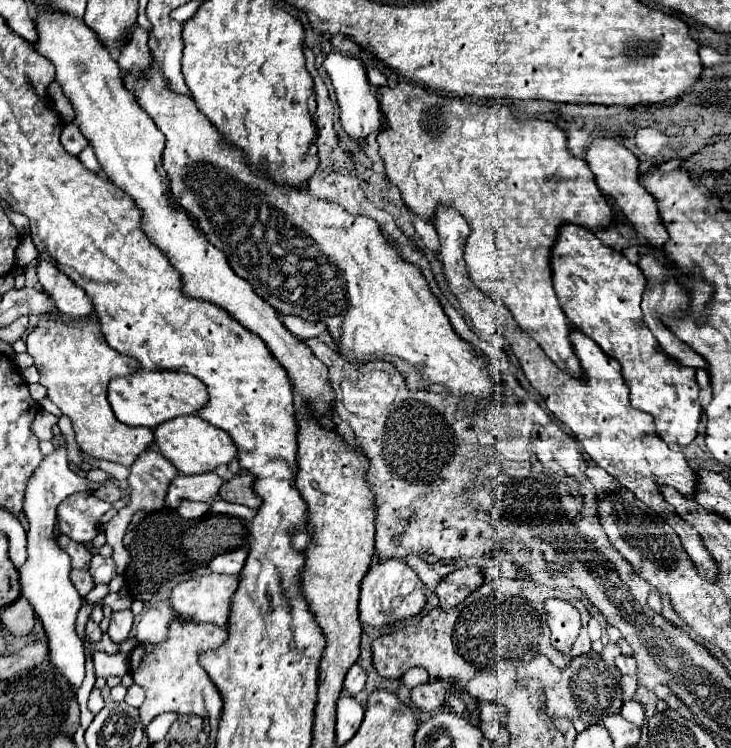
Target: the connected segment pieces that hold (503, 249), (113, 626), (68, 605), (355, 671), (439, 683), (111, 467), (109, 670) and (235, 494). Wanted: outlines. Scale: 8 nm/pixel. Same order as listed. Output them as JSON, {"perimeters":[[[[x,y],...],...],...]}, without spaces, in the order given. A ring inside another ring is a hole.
{"perimeters":[[[[408,82],[399,83],[396,88],[380,88],[380,106],[382,106],[382,112],[384,112],[384,120],[386,120],[386,128],[380,132],[378,136],[378,144],[380,144],[380,158],[384,160],[384,168],[386,168],[386,178],[398,186],[400,194],[402,194],[402,200],[404,204],[420,218],[424,218],[426,222],[434,222],[434,214],[436,214],[436,208],[438,206],[452,206],[454,210],[458,210],[464,220],[470,224],[470,238],[466,242],[466,250],[464,250],[464,260],[468,264],[468,274],[470,278],[474,280],[474,284],[484,290],[486,294],[502,300],[510,312],[514,314],[516,322],[520,324],[520,328],[530,334],[538,344],[540,348],[554,360],[554,364],[564,370],[564,372],[570,372],[570,374],[576,374],[582,378],[582,366],[578,364],[578,358],[574,356],[574,348],[570,344],[570,322],[566,320],[566,314],[562,312],[560,304],[558,304],[558,298],[556,298],[556,292],[554,292],[554,286],[552,286],[552,268],[550,268],[550,256],[552,256],[552,246],[556,244],[556,238],[558,238],[558,230],[562,224],[576,224],[576,226],[582,226],[582,228],[588,228],[588,230],[604,230],[608,228],[616,218],[614,218],[614,212],[612,208],[608,206],[606,198],[602,196],[602,192],[596,188],[596,180],[594,180],[594,174],[590,172],[588,164],[580,158],[574,158],[568,150],[566,150],[566,134],[552,122],[546,122],[546,120],[538,120],[538,118],[516,118],[512,114],[512,110],[508,106],[492,106],[491,108],[482,108],[478,103],[464,100],[462,98],[448,98],[444,94],[436,92],[428,92],[424,90],[422,86],[418,84],[408,84]]],[[[122,610],[122,612],[114,612],[112,614],[112,622],[110,622],[110,628],[108,628],[108,636],[114,640],[114,642],[124,642],[130,634],[130,628],[132,628],[132,622],[134,622],[134,614],[130,610]]],[[[56,448],[52,454],[44,456],[42,464],[34,470],[34,476],[30,476],[30,482],[26,486],[26,496],[24,496],[24,514],[28,516],[28,522],[30,522],[30,530],[28,530],[28,556],[30,558],[18,570],[22,596],[30,600],[38,618],[44,624],[48,646],[50,646],[50,660],[66,676],[66,680],[72,684],[74,690],[78,690],[84,680],[84,662],[86,662],[82,640],[78,638],[74,630],[76,614],[82,606],[82,598],[68,578],[72,569],[70,556],[56,544],[56,536],[54,536],[56,508],[70,494],[86,492],[86,490],[94,492],[103,484],[104,482],[91,482],[86,478],[80,478],[68,466],[66,448]]],[[[354,664],[348,674],[346,674],[346,680],[344,680],[344,690],[350,694],[350,696],[356,696],[366,684],[366,672],[360,664]]],[[[432,680],[410,690],[410,700],[416,708],[434,712],[448,700],[448,680]]],[[[84,454],[84,458],[86,458],[88,462],[92,462],[94,466],[102,468],[104,472],[108,472],[112,478],[126,480],[126,476],[128,476],[128,468],[126,468],[126,466],[120,466],[120,464],[114,464],[114,462],[106,462],[106,460],[90,460],[86,454]]],[[[94,652],[94,668],[96,668],[96,676],[100,678],[110,678],[110,676],[124,676],[128,674],[130,668],[126,668],[126,660],[128,654],[114,654],[108,656],[104,652]]],[[[242,472],[236,478],[228,480],[220,488],[220,498],[226,502],[244,504],[244,506],[254,508],[254,510],[262,506],[262,498],[256,496],[256,492],[254,492],[254,476],[248,472]]]]}

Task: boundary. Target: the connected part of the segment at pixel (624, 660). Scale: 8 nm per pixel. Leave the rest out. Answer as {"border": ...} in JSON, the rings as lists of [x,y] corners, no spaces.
{"border":[[[618,656],[616,658],[616,668],[622,672],[622,674],[636,674],[637,664],[636,660],[632,656]]]}

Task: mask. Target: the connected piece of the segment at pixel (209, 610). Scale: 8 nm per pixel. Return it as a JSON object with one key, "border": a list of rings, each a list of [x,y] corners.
{"border":[[[208,574],[208,576],[198,576],[186,582],[180,582],[170,596],[174,612],[178,612],[178,618],[184,620],[196,620],[196,622],[210,622],[218,624],[222,628],[228,626],[228,616],[230,616],[230,604],[232,596],[238,588],[240,576],[226,576],[226,574]]]}

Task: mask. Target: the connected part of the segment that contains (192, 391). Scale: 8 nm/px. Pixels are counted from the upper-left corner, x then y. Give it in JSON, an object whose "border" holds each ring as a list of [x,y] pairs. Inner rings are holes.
{"border":[[[140,370],[126,378],[114,378],[108,386],[108,402],[120,422],[128,426],[156,428],[158,424],[170,418],[196,414],[208,402],[208,390],[192,374],[168,372],[168,370],[162,370],[162,372]]]}

